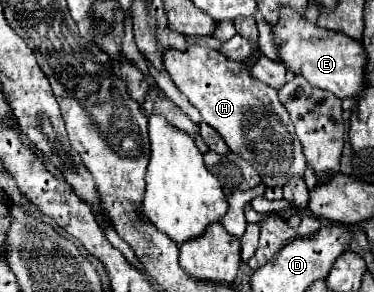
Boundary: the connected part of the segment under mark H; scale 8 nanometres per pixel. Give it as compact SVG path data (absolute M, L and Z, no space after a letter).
M189 43L185 51L165 51L163 67L169 71L175 87L199 109L203 121L225 139L233 153L249 161L261 173L261 181L267 187L283 187L289 177L303 175L305 155L285 105L273 87L251 79L243 61L235 63L225 59L221 51Z

